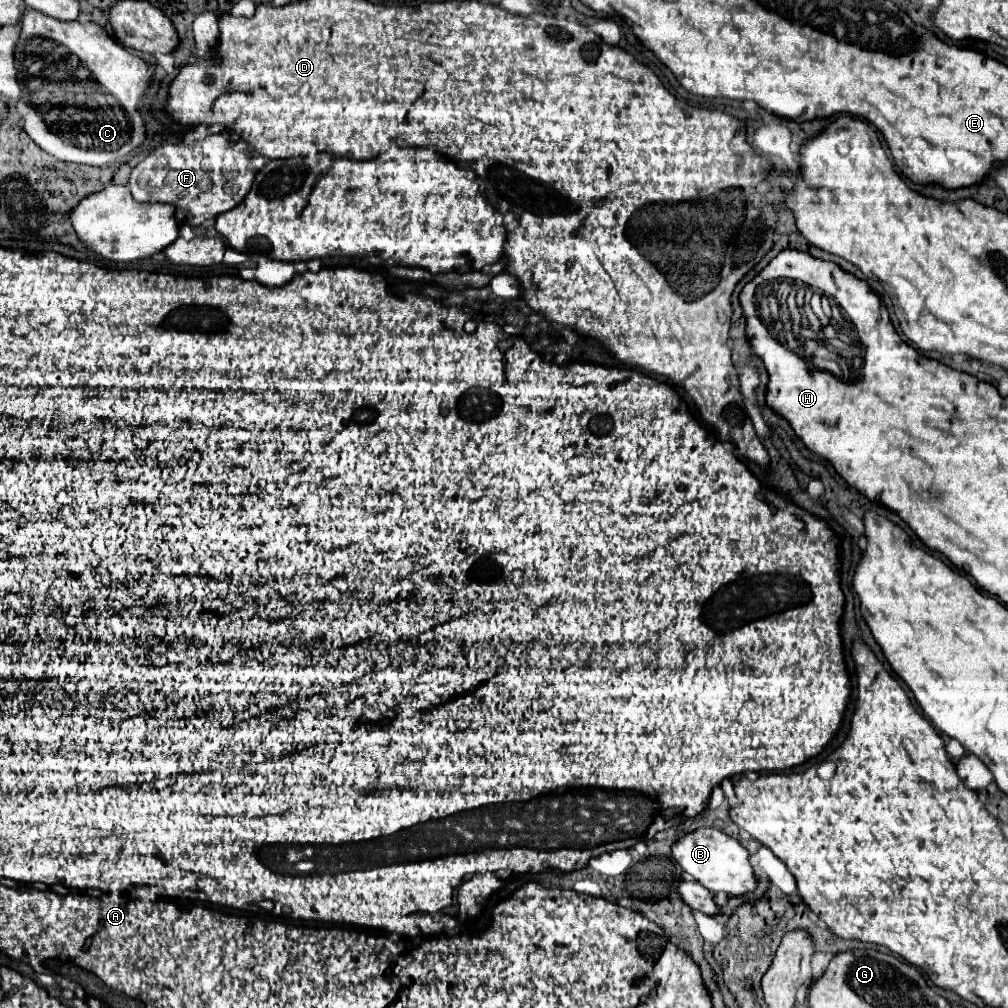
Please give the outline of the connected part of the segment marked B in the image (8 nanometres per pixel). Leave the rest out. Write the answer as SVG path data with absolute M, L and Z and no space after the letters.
M698 828L672 844L672 856L696 882L712 892L726 892L730 896L742 896L756 888L756 878L748 862L748 850L736 840L716 828Z

